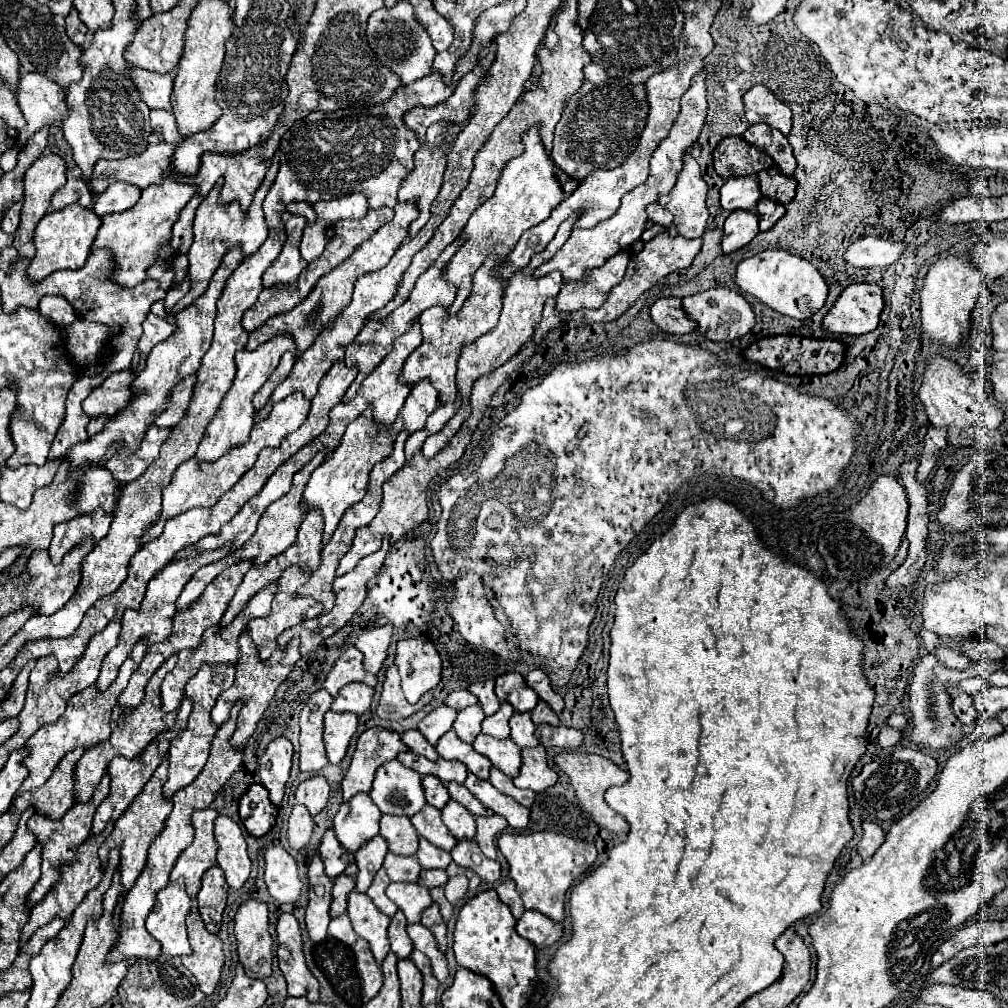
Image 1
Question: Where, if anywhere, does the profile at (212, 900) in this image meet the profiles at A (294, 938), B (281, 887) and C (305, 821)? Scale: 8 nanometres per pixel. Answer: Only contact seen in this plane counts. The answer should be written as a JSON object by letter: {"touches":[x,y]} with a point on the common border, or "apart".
{"A":"apart","B":"apart","C":"apart"}

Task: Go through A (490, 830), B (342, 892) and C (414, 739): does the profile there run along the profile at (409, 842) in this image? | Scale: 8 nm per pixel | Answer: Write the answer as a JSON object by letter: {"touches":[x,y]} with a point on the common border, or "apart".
{"A":"apart","B":"apart","C":"apart"}

